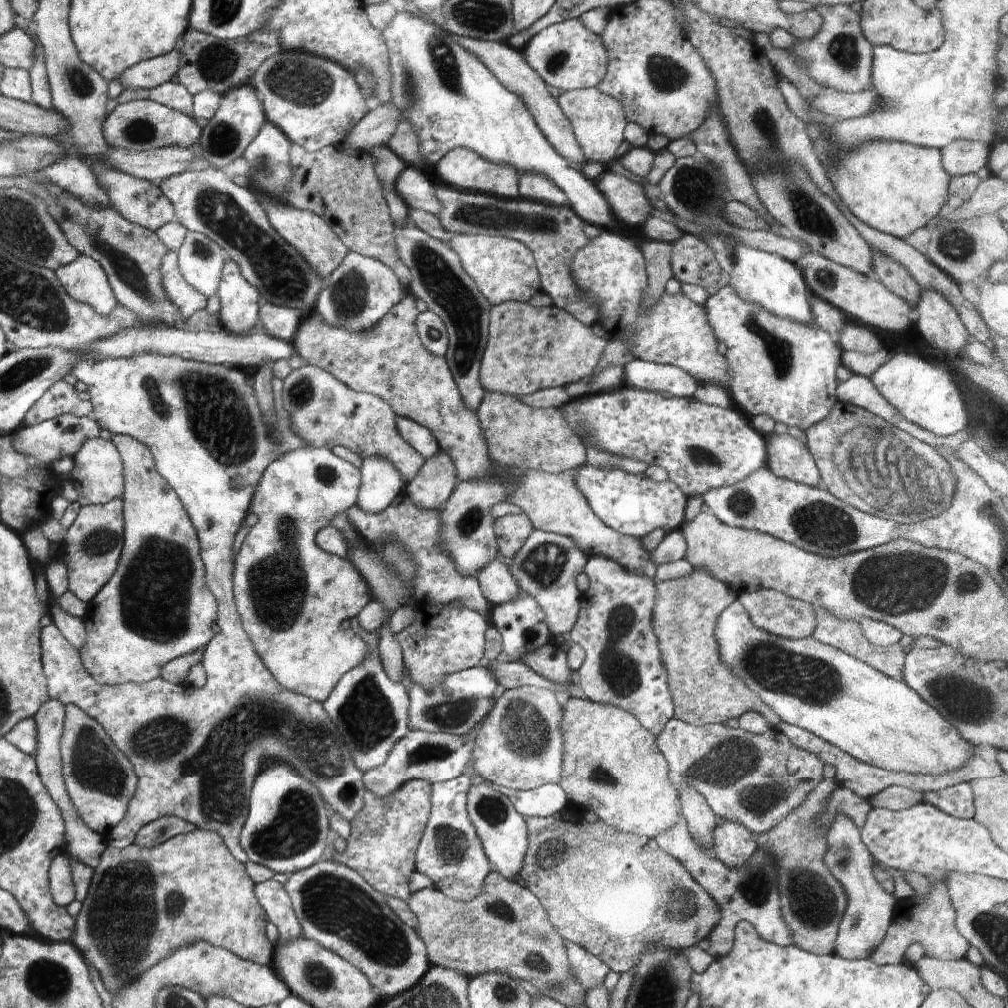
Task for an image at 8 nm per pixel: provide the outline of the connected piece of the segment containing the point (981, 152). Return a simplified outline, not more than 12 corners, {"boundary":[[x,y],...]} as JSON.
{"boundary":[[954,140],[940,148],[952,176],[976,173],[987,165],[990,146]]}

